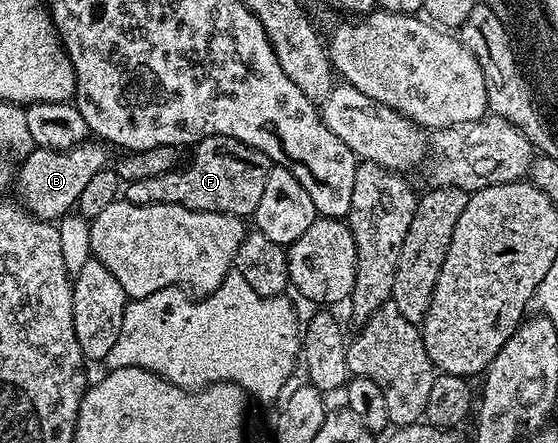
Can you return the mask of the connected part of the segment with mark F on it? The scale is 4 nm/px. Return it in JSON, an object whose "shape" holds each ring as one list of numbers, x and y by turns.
{"shape":[[207,137,192,153,187,166,153,179,126,182,125,199,134,205,183,205,193,211,228,213,244,219,255,214,273,164,264,153,232,137]]}

